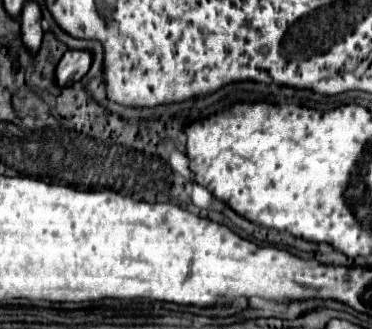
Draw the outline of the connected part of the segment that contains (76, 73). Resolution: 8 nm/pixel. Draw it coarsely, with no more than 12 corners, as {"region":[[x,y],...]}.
{"region":[[66,51],[54,73],[58,87],[74,85],[86,75],[88,51]]}

